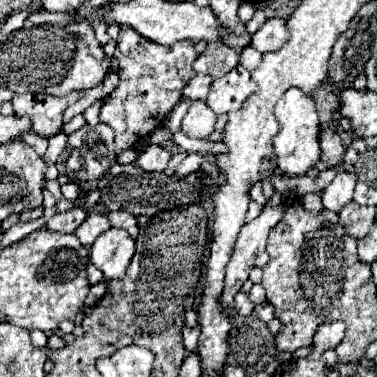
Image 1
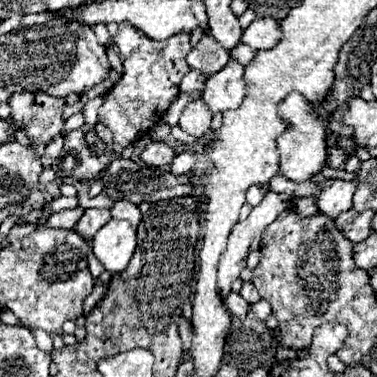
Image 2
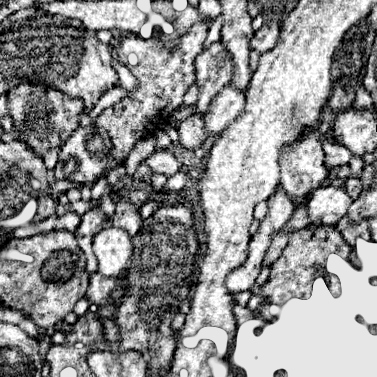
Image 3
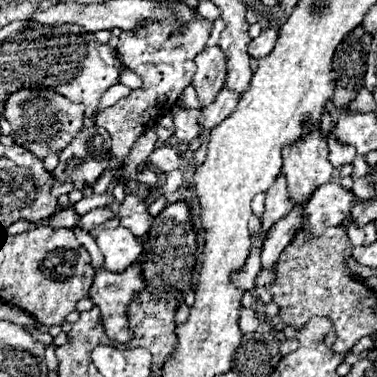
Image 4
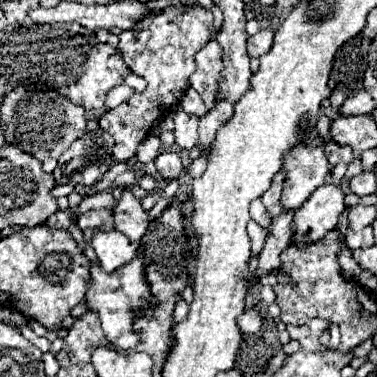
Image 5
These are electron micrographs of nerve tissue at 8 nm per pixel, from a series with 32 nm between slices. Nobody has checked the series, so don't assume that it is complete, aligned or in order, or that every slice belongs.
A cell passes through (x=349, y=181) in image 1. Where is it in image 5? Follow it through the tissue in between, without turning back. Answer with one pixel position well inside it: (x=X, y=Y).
(x=322, y=212)

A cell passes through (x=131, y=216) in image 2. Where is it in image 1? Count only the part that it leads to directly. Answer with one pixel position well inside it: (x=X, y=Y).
(x=123, y=220)

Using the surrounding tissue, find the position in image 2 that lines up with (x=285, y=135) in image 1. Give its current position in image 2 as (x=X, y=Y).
(x=288, y=137)

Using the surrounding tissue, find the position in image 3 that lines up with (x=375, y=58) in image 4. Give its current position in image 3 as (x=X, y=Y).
(x=375, y=58)

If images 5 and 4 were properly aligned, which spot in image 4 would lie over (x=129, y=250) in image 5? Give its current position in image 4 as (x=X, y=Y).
(x=134, y=247)

